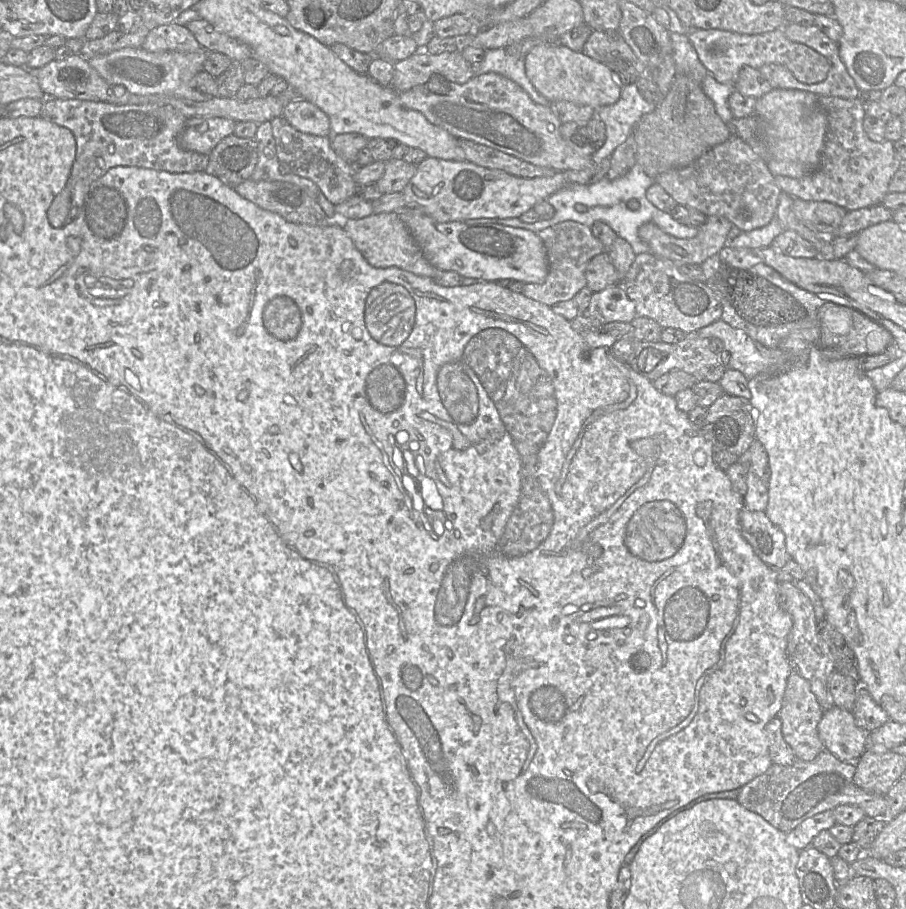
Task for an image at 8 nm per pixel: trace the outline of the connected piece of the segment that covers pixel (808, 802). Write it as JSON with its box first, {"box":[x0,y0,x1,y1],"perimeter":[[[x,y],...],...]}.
{"box":[736,750,888,833],"perimeter":[[[823,750],[812,761],[796,760],[792,765],[772,764],[769,769],[739,788],[736,800],[762,816],[776,829],[788,833],[805,819],[840,805],[861,808],[866,816],[888,819],[886,795],[869,793],[854,784],[857,762],[845,763]]]}

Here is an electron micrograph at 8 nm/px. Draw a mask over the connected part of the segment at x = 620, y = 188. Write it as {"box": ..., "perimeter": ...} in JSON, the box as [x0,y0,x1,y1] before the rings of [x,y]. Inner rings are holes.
{"box":[475,163,699,255],"perimeter":[[[635,163],[624,176],[615,180],[609,180],[605,177],[591,185],[568,185],[553,193],[547,198],[555,209],[554,216],[549,220],[525,223],[518,218],[478,218],[475,221],[526,229],[536,234],[541,230],[565,221],[575,221],[590,228],[595,222],[603,221],[615,231],[618,237],[625,239],[631,245],[635,255],[650,252],[649,247],[638,236],[639,227],[645,223],[652,222],[665,233],[676,238],[694,238],[698,234],[699,228],[679,223],[669,213],[659,210],[647,199],[646,191],[654,183],[654,179],[650,178],[638,163]],[[630,199],[636,199],[639,202],[639,209],[630,210],[627,207],[627,202]]]}

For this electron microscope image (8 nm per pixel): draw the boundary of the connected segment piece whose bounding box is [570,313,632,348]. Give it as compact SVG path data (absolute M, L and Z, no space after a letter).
M586 313L571 320L570 325L584 338L589 348L610 348L618 339L632 333L631 323L615 321L602 324Z

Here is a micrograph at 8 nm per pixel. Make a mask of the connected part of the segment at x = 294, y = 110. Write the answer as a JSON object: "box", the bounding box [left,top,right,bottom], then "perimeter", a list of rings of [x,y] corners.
{"box":[281,98,332,137],"perimeter":[[[297,98],[290,101],[281,116],[300,132],[323,137],[332,135],[329,116],[305,99]]]}

